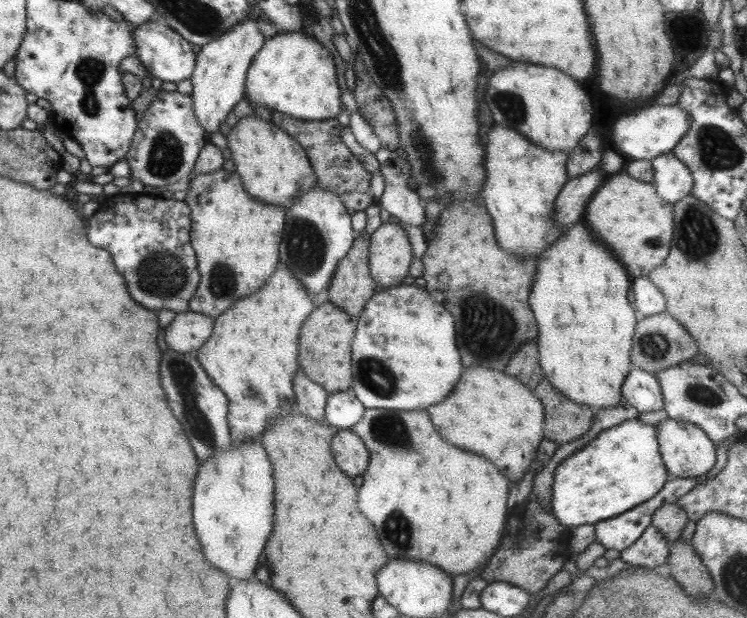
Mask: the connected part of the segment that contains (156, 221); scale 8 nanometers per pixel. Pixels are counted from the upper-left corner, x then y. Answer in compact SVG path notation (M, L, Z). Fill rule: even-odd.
M118 192L98 202L97 210L85 223L87 240L111 254L117 272L125 278L127 292L137 304L147 310L188 310L187 302L197 289L199 273L190 246L190 210L183 201Z

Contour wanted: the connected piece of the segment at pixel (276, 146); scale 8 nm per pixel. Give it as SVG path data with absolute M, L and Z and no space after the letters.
M256 114L244 116L229 130L226 140L234 172L241 178L245 192L257 202L289 210L301 194L318 184L301 145L271 121L267 122Z

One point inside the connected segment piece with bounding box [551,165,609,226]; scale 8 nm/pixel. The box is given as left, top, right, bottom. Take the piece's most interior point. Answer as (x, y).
(570, 204)

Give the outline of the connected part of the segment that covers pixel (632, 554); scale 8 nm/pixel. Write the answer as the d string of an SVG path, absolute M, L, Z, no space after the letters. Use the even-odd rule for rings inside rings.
M653 525L647 526L641 536L627 548L619 551L623 562L631 566L640 566L647 569L664 569L669 554L669 542Z

